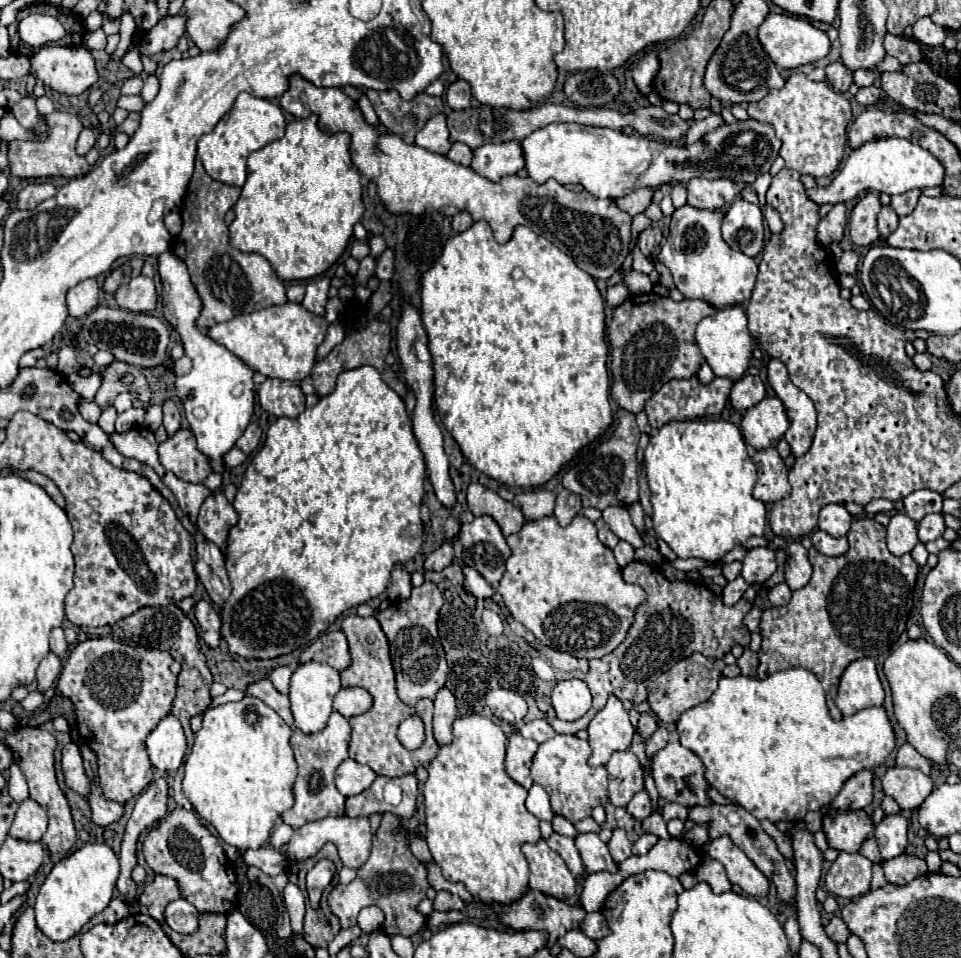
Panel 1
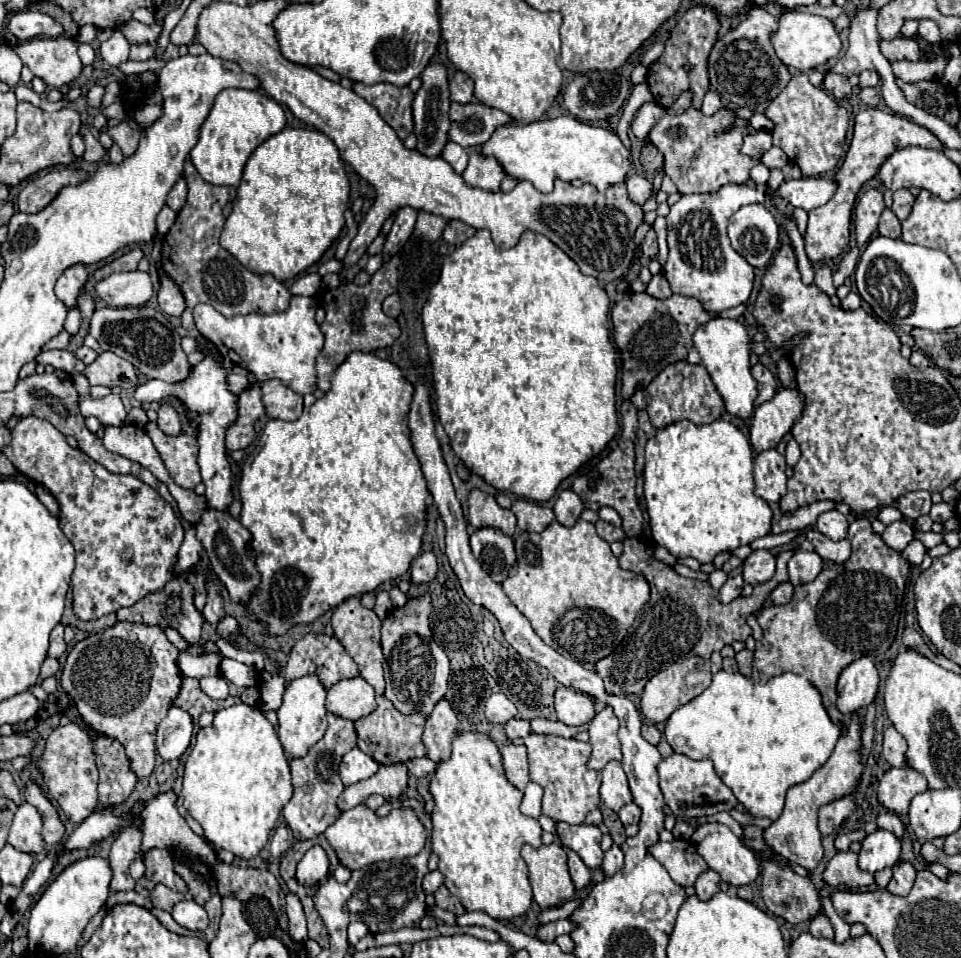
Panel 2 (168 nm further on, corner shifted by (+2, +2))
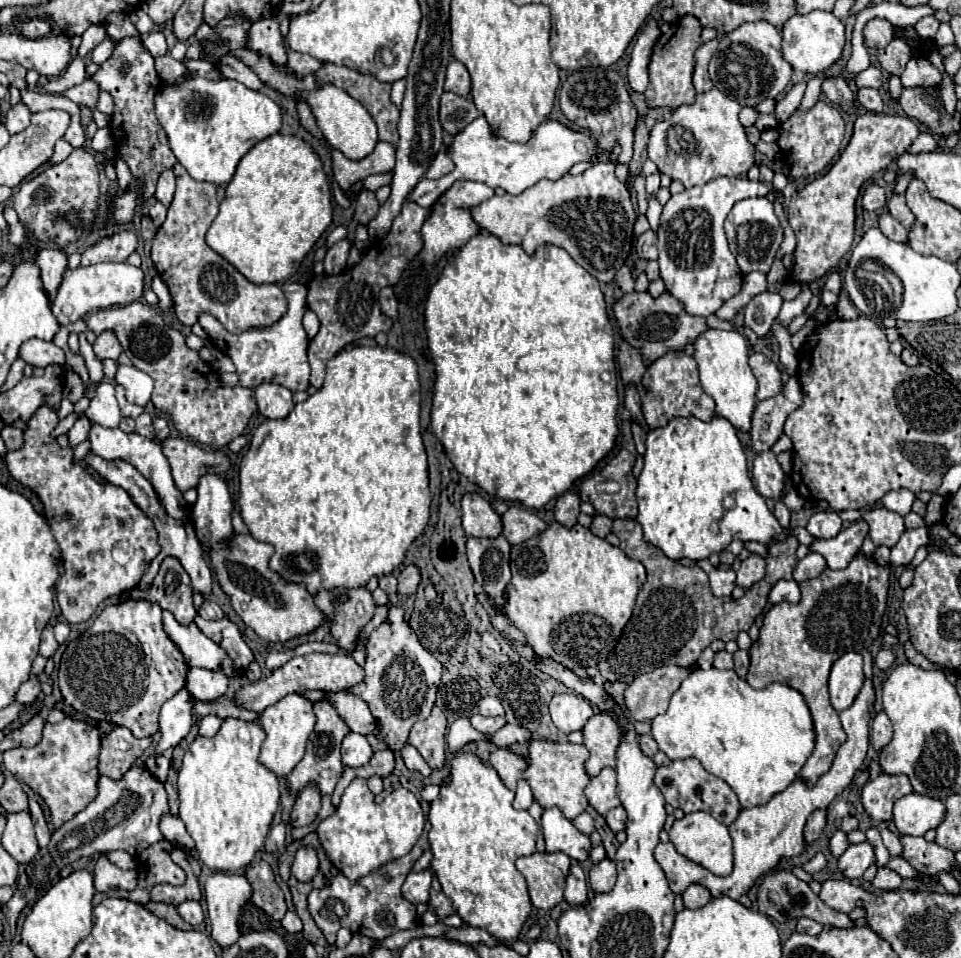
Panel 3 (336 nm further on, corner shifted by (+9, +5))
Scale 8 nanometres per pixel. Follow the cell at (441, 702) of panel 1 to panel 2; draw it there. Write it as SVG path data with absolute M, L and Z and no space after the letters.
M441 699L427 717L427 725L423 733L427 757L433 759L435 763L449 759L455 731L457 731L457 715L453 713L449 701Z

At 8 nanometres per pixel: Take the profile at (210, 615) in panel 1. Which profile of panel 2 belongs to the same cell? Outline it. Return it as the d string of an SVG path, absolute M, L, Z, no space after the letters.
M225 617L225 619L221 619L221 621L217 623L217 633L219 633L223 639L227 639L231 633L235 633L235 629L237 629L237 621L235 621L233 617Z

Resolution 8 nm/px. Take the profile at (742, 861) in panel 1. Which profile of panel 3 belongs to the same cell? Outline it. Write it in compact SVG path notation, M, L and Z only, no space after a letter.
M692 812L684 818L676 820L670 828L670 842L676 846L678 854L684 858L700 864L702 868L710 870L716 876L728 876L732 872L732 838L728 834L728 828L712 818L708 812Z

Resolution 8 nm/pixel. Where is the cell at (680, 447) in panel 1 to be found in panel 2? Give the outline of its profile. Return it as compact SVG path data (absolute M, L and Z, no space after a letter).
M719 419L709 425L677 421L657 429L657 435L645 445L643 488L653 541L663 545L675 557L693 557L699 563L711 563L715 555L747 545L771 531L773 513L763 499L753 495L755 481L751 443L729 421Z

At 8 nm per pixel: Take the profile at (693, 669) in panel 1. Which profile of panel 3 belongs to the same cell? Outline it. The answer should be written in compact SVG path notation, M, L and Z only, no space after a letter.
M670 664L636 676L624 690L624 706L628 708L630 718L644 722L662 714L668 708L670 696L680 688L688 674L690 668L686 670Z

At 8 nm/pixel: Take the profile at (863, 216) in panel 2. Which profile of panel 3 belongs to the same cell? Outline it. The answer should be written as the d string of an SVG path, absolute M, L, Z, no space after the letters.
M870 184L864 192L862 202L866 210L882 210L886 206L886 190L878 184Z

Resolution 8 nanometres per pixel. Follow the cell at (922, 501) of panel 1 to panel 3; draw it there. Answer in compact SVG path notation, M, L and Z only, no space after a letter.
M902 488L902 490L892 490L892 492L884 494L884 498L880 500L880 504L882 504L884 508L888 508L888 510L894 510L894 512L906 516L906 514L910 512L910 508L912 508L914 498L916 498L914 492Z

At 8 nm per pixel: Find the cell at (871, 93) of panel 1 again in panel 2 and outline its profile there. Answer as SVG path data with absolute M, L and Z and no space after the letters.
M865 87L865 89L861 89L859 99L869 107L877 107L879 101L881 101L881 93L879 93L877 87Z

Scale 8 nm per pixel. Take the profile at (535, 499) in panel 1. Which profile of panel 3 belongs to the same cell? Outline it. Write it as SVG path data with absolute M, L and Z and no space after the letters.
M510 506L508 512L502 516L502 524L504 524L502 536L510 544L522 544L534 534L542 534L546 530L544 520L540 520L534 512L520 506Z

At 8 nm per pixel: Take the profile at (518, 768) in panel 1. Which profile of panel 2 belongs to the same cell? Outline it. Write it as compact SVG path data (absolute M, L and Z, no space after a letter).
M507 743L501 747L501 757L503 757L503 767L507 773L507 779L517 787L525 789L529 783L529 769L527 769L527 749L525 745L513 745Z

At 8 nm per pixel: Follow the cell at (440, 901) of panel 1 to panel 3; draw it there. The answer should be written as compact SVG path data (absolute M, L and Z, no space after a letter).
M434 876L432 878L432 888L430 888L430 908L434 910L434 914L438 916L438 918L444 918L444 916L450 916L450 914L454 914L454 908L452 908L452 902L450 902L450 898L442 892L442 888L440 888L440 882L438 882L438 878Z

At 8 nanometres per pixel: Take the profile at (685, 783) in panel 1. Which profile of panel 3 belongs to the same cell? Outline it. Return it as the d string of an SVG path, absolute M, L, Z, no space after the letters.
M696 758L674 760L670 766L660 766L656 770L654 784L660 788L666 802L672 804L674 808L680 808L684 814L702 810L702 812L712 814L716 820L722 820L722 824L730 826L738 818L738 814L742 810L736 792L724 780L720 780L718 776L706 772L704 766Z

